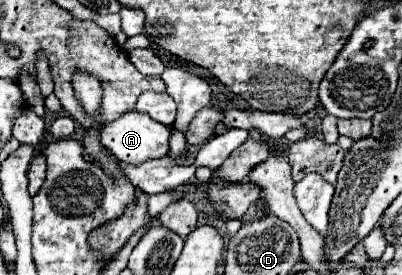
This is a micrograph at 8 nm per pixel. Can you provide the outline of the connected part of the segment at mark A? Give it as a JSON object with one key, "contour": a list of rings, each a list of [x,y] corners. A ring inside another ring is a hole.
{"contour":[[[130,110],[130,112],[122,114],[118,120],[102,126],[102,144],[120,162],[128,162],[128,164],[138,166],[138,164],[144,164],[154,158],[164,158],[168,154],[170,132],[172,132],[170,126],[152,120],[148,114],[140,114],[136,110]]]}

